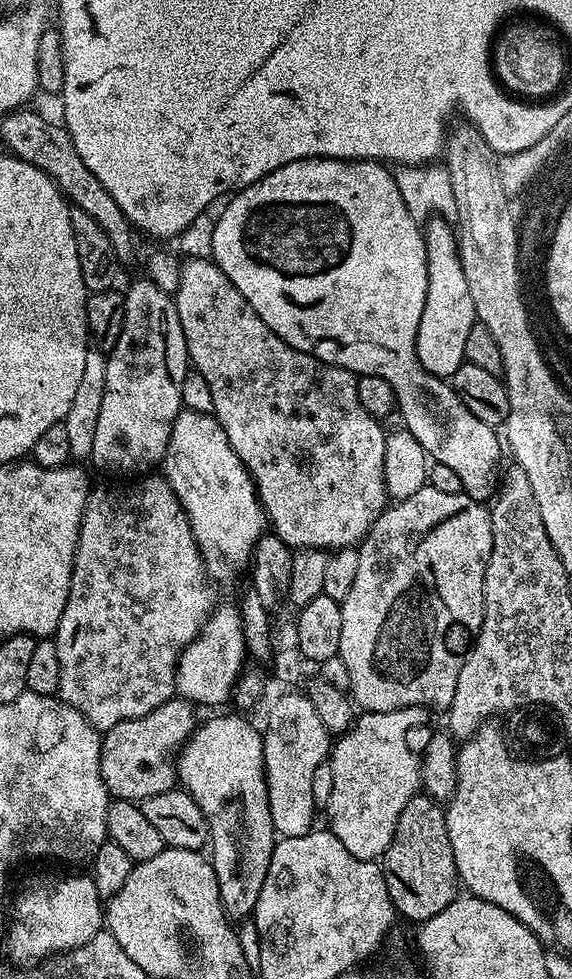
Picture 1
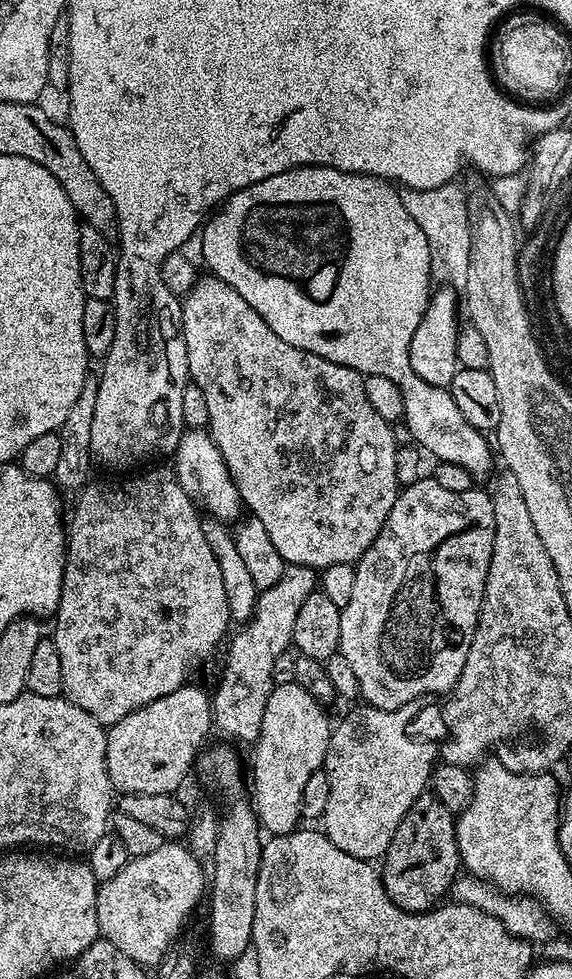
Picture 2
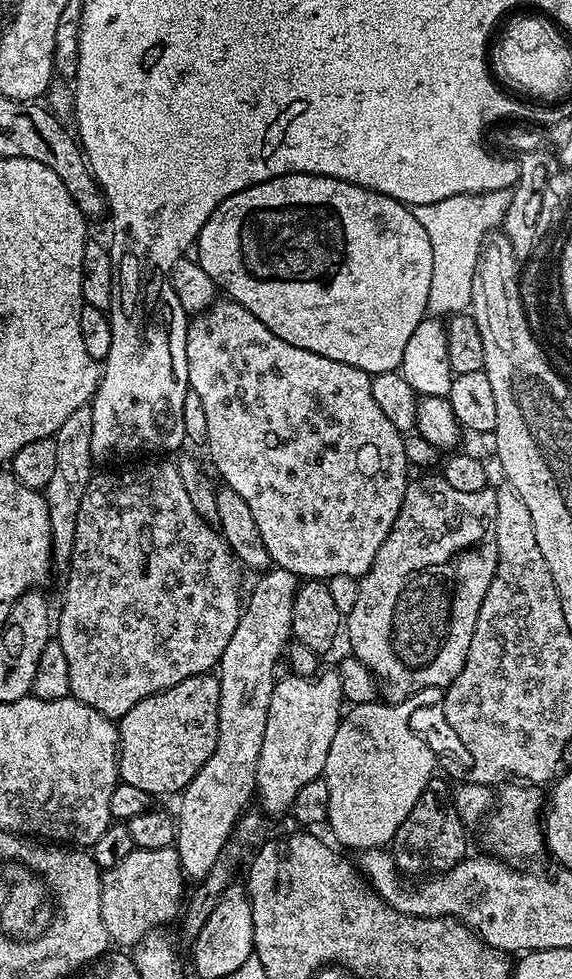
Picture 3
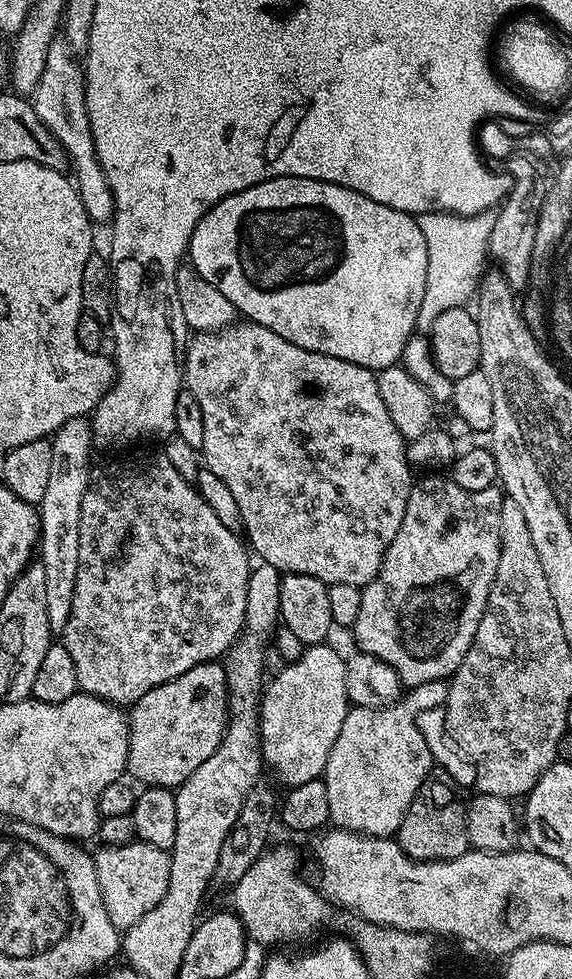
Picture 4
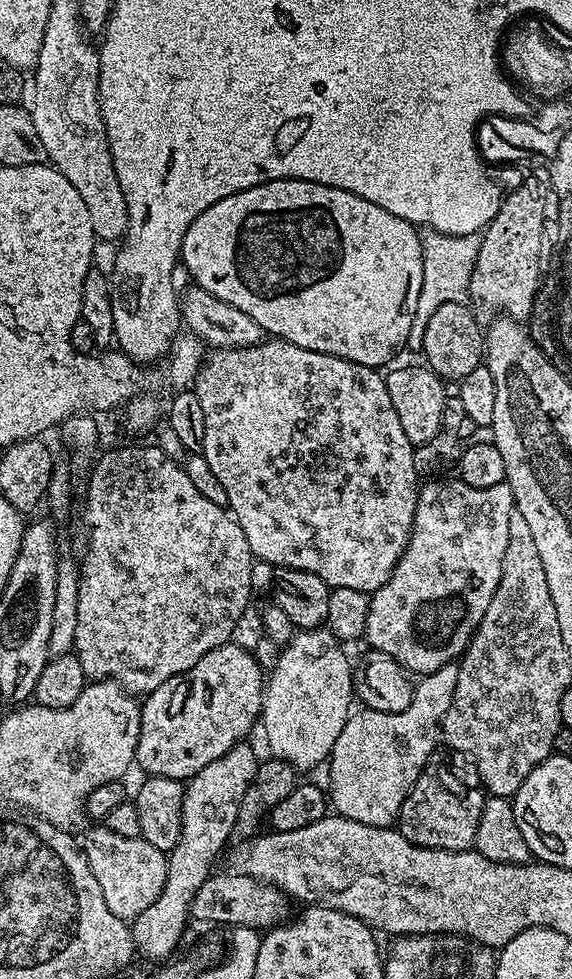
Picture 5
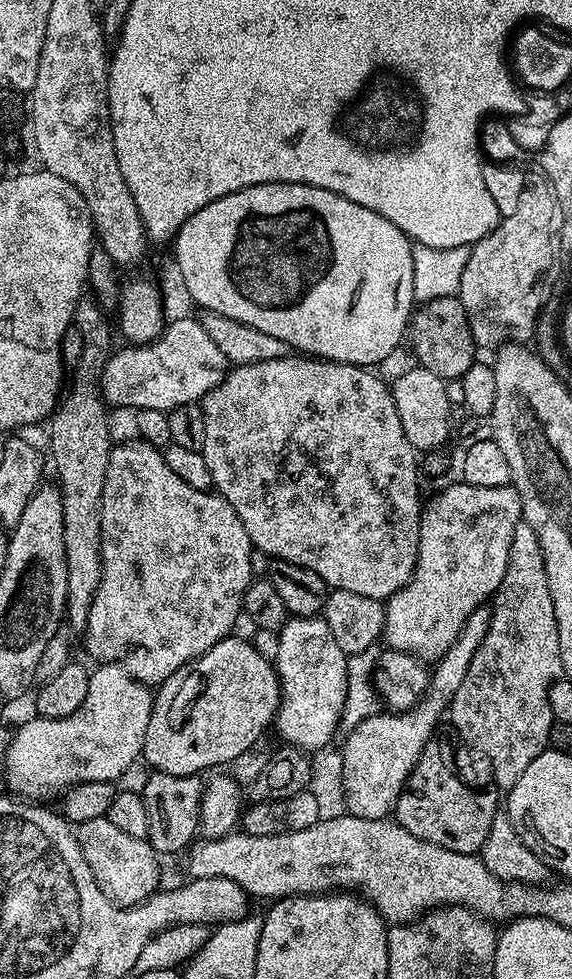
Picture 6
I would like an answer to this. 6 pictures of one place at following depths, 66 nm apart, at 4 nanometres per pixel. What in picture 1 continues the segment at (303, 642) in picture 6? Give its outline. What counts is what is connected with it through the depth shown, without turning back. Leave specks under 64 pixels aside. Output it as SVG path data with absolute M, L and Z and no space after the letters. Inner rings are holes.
M288 690L276 700L268 712L268 721L262 724L264 737L264 777L268 787L270 818L281 837L301 836L313 831L312 819L318 812L314 802L314 770L330 756L330 737L326 726L318 718L307 695Z

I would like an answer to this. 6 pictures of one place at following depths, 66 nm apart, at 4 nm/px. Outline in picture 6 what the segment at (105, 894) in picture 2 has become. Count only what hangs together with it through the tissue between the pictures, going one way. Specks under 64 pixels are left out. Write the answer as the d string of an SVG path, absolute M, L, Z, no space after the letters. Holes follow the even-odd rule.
M107 816L75 825L74 835L98 886L121 908L135 908L161 887L161 857L148 840L130 838L130 834L118 830Z

